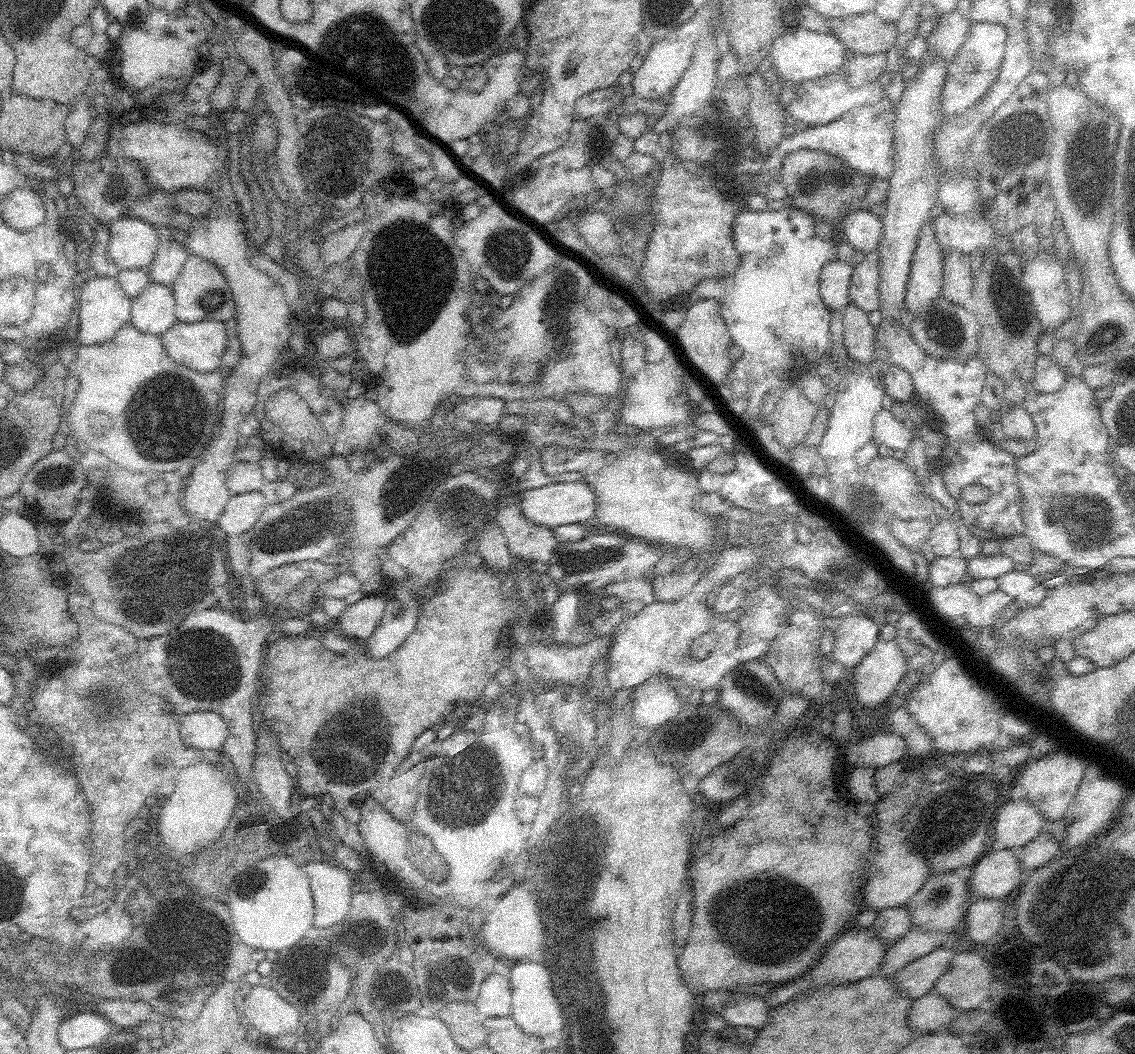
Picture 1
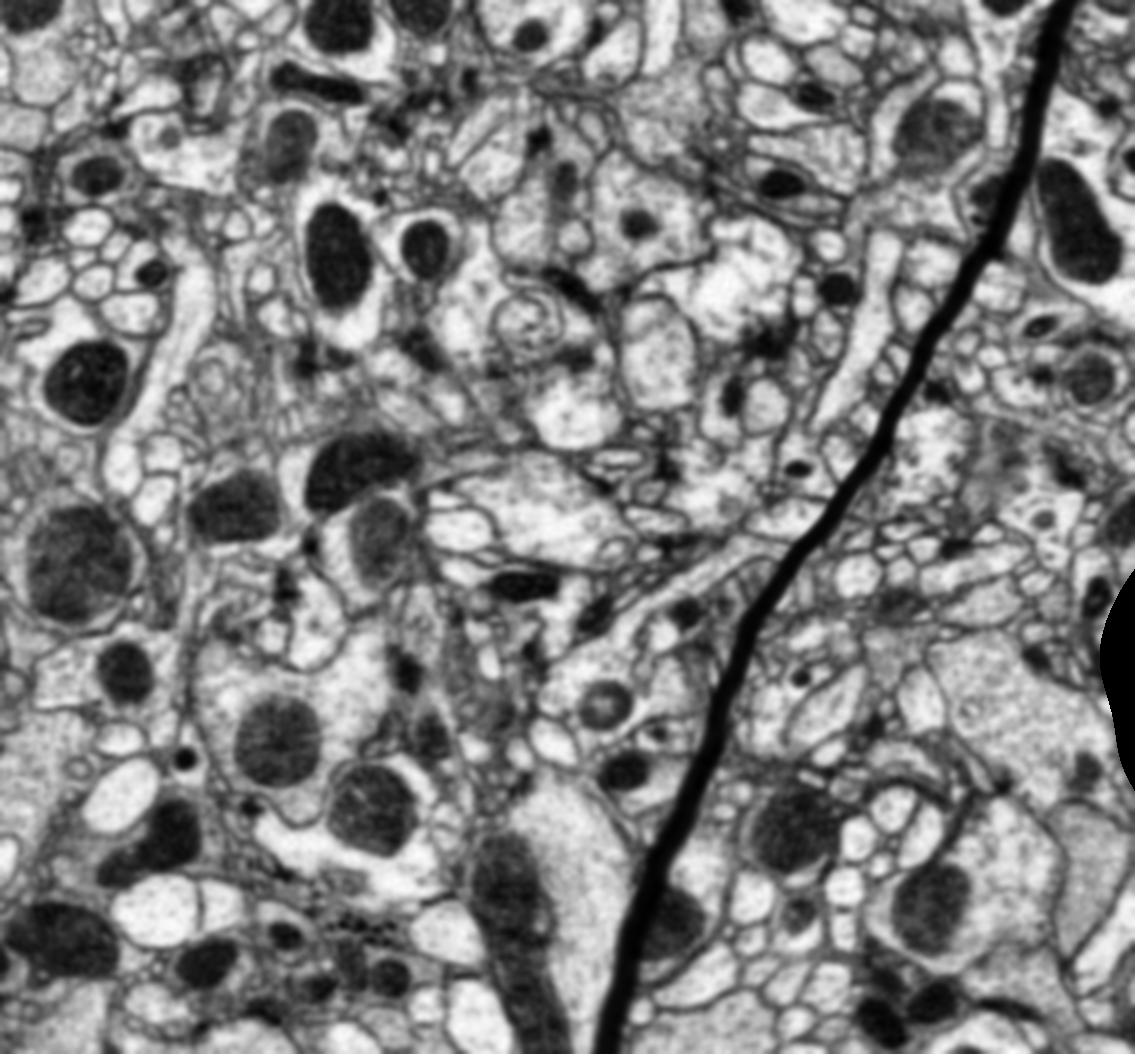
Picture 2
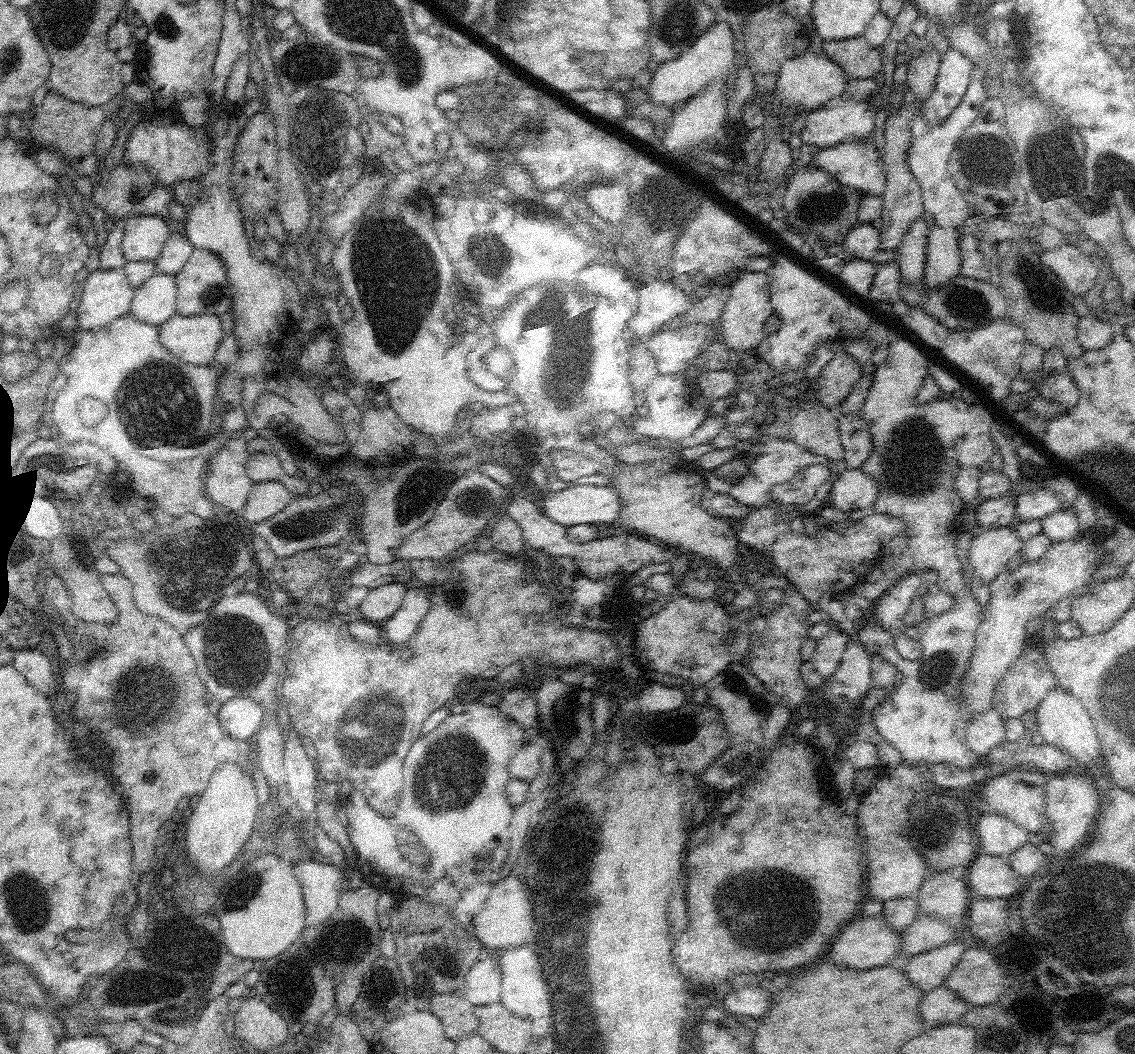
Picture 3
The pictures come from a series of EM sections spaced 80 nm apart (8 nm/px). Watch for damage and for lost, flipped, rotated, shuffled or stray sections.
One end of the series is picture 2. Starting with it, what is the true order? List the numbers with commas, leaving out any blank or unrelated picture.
2, 1, 3

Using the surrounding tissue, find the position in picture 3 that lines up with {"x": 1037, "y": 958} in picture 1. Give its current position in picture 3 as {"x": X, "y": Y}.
{"x": 1043, "y": 958}

